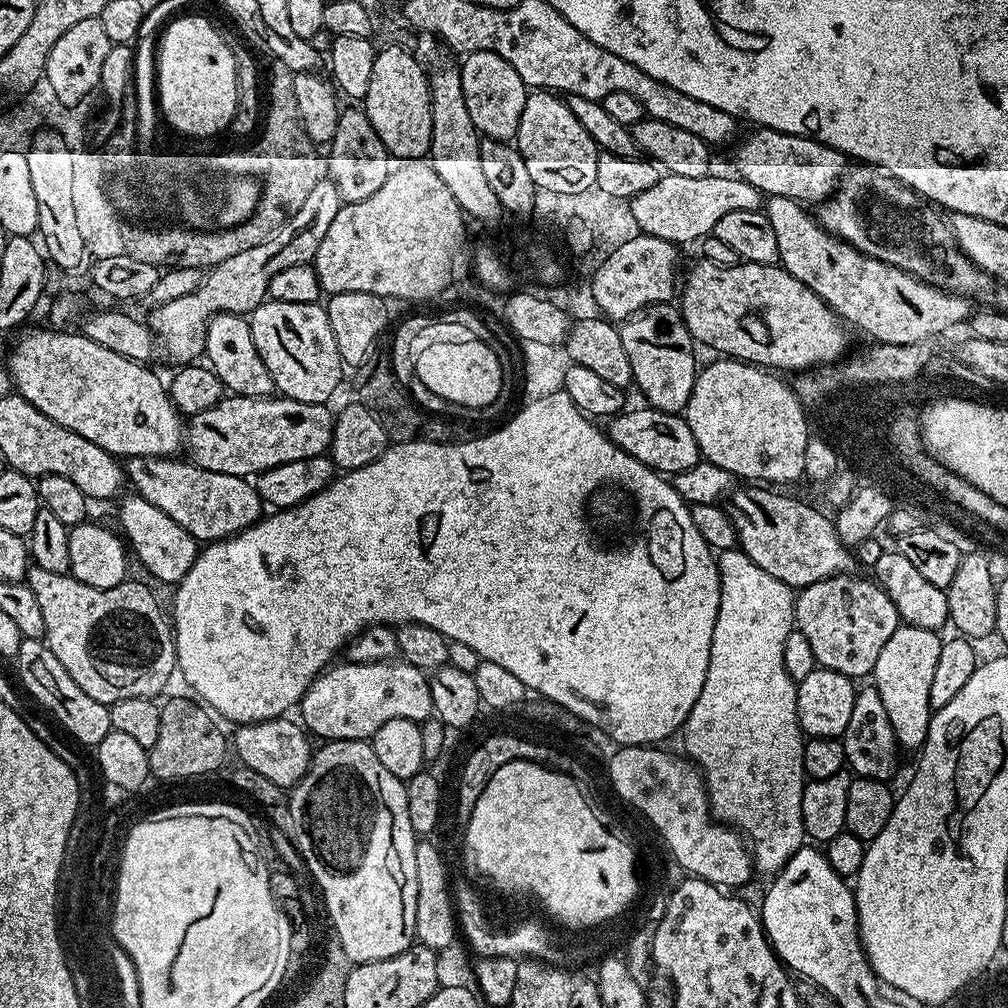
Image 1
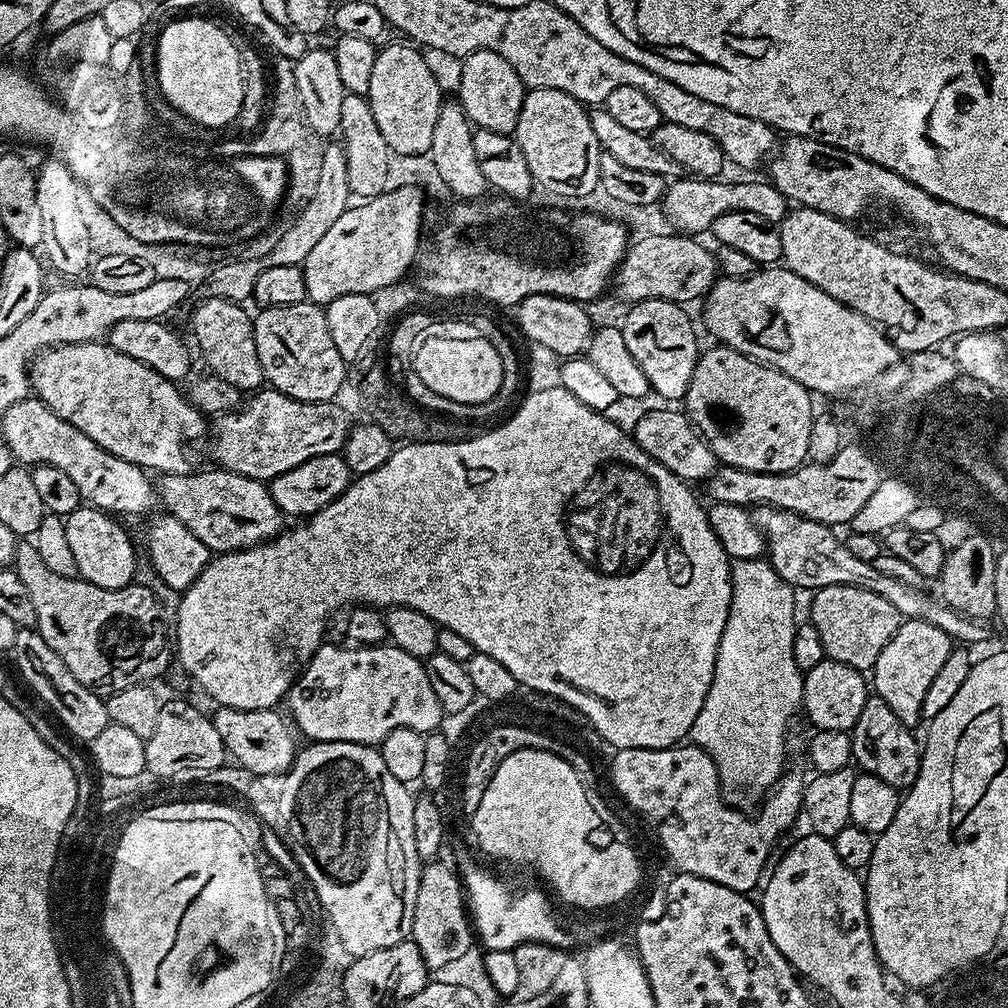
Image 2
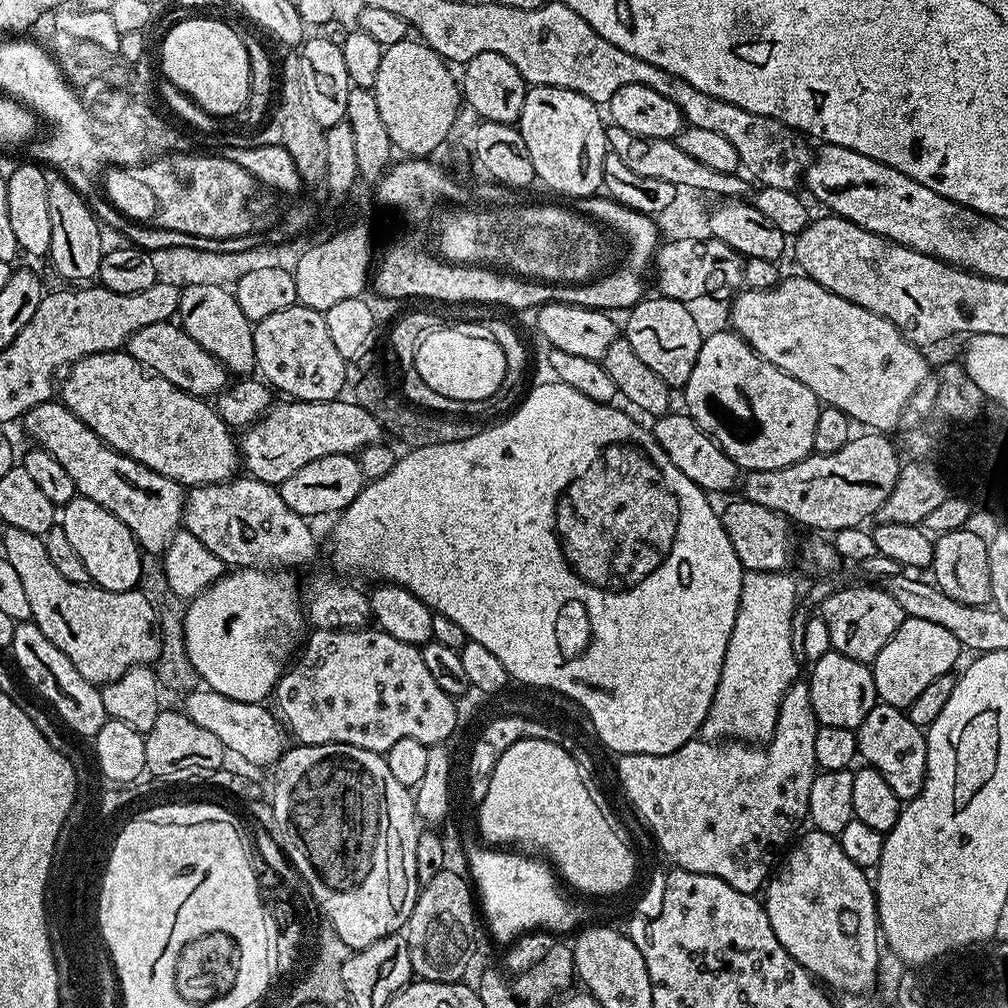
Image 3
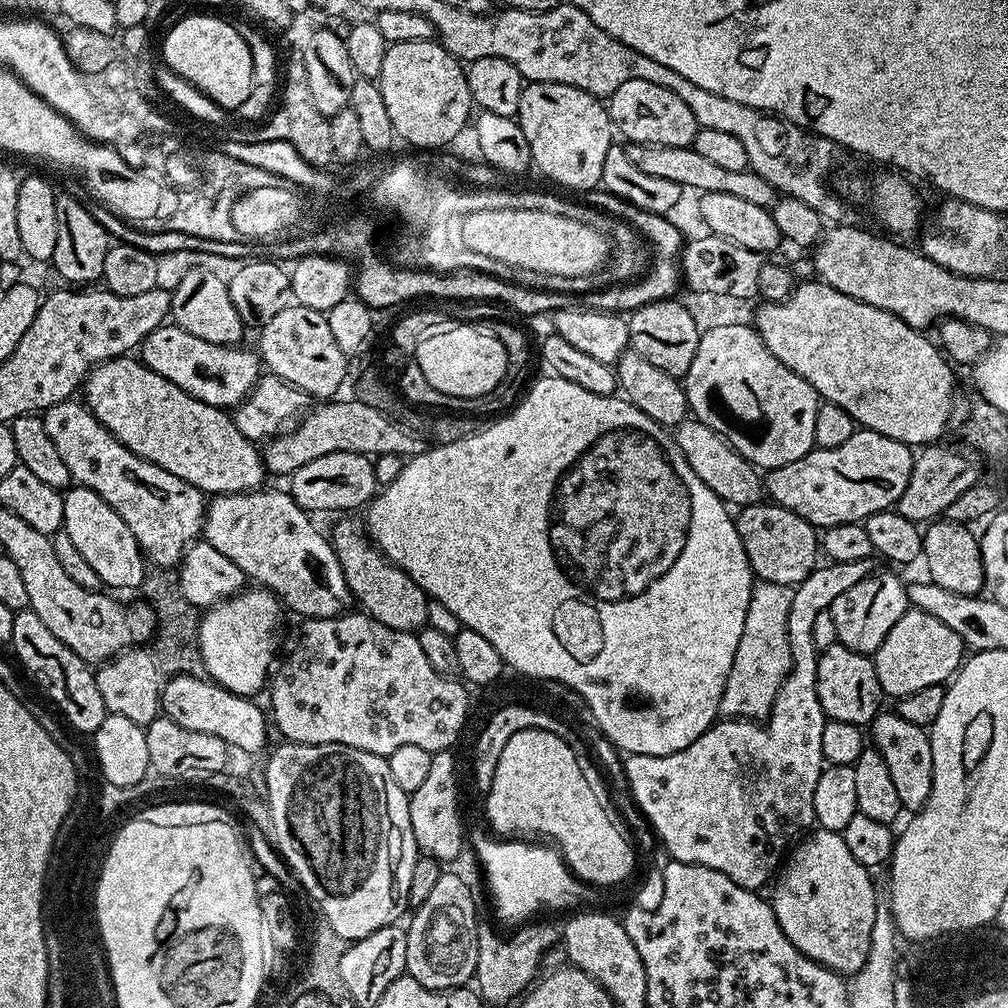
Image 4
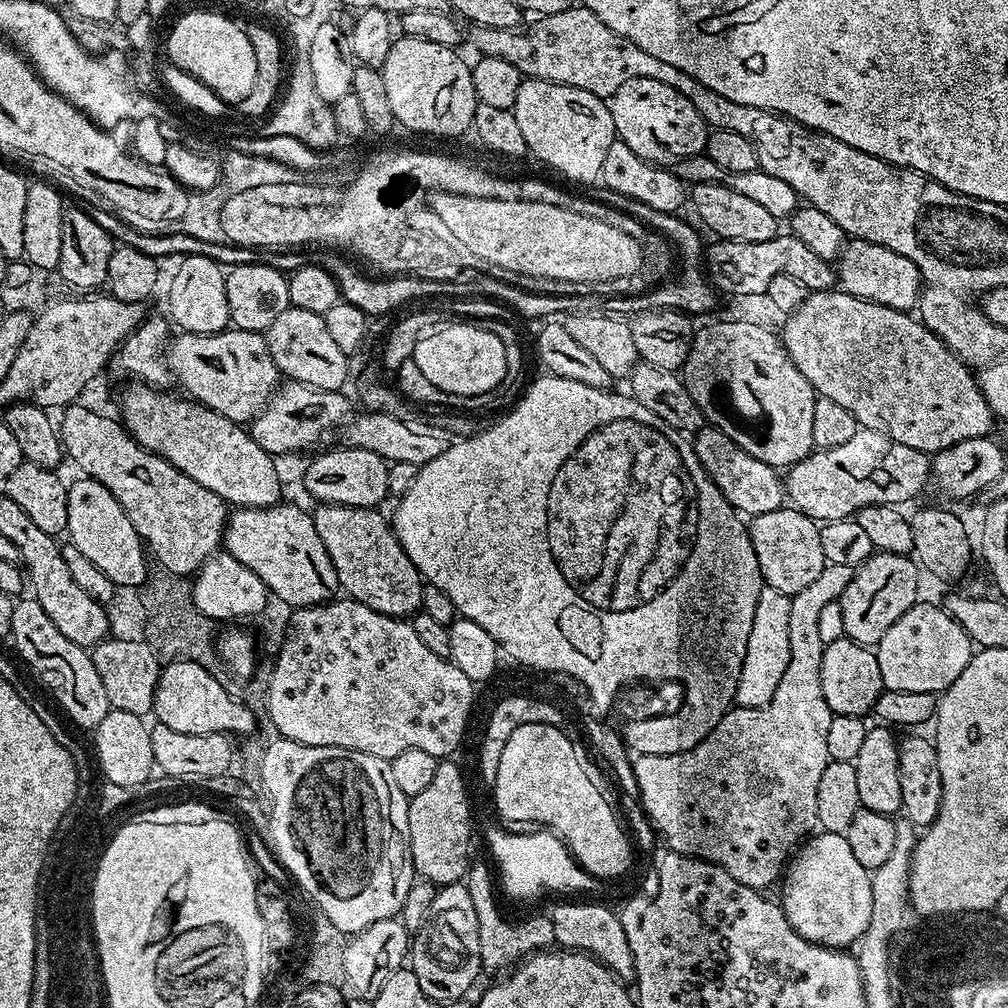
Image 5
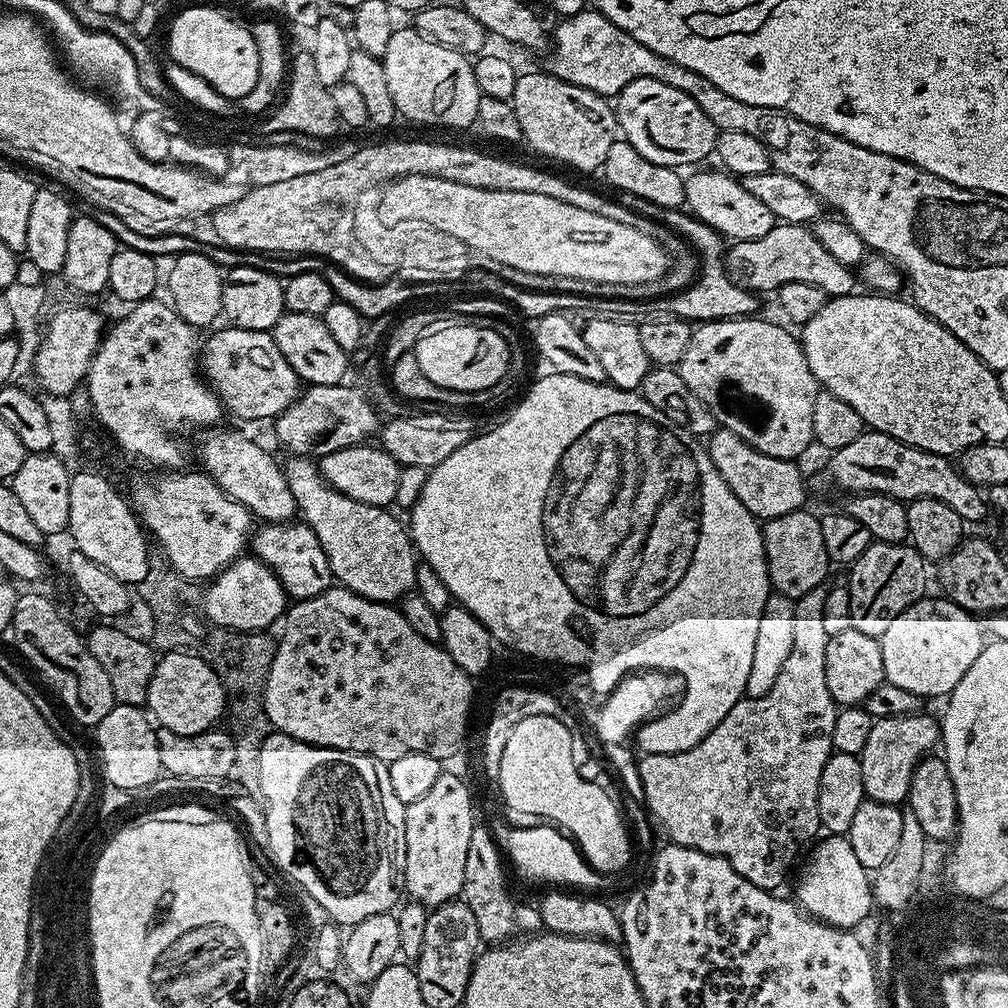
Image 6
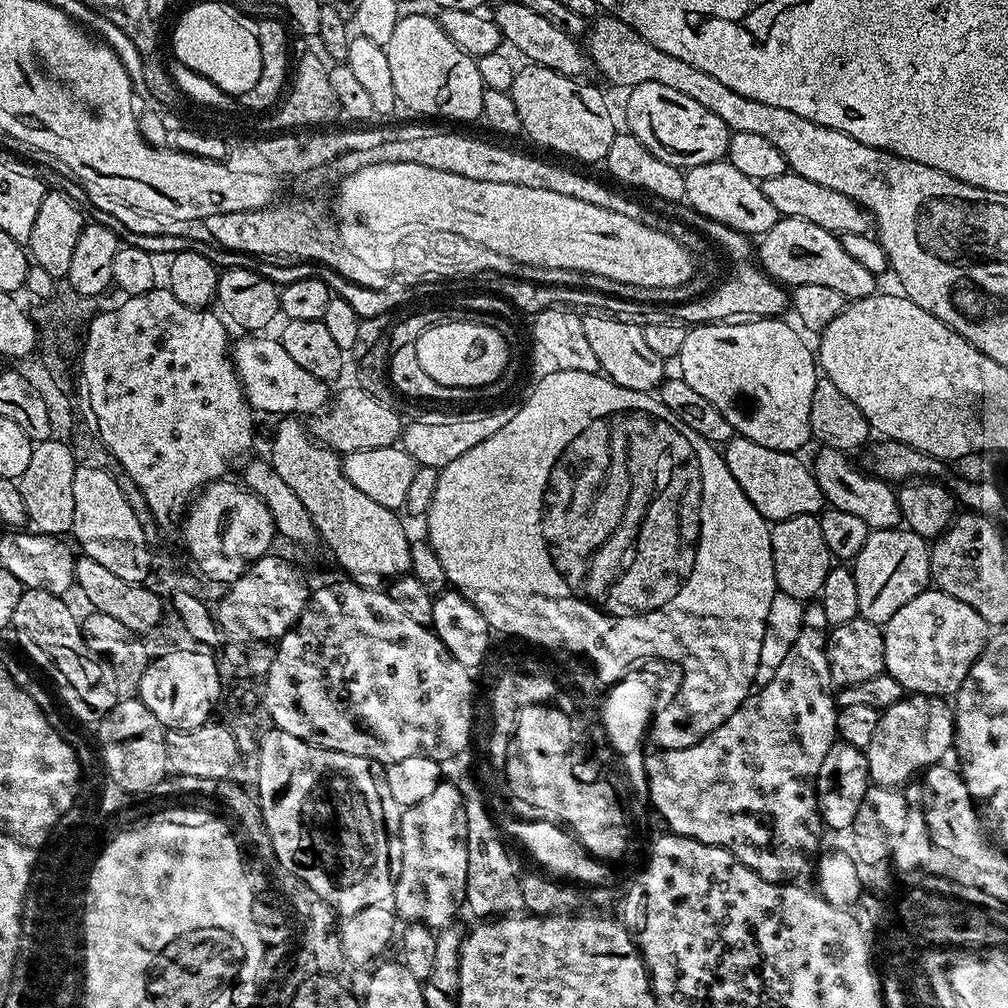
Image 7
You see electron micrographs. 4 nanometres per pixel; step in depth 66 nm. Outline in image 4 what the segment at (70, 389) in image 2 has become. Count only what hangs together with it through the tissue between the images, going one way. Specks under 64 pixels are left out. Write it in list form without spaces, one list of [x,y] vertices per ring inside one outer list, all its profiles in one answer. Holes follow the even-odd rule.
[[[116,357],[100,364],[85,377],[85,390],[84,400],[88,408],[128,450],[146,462],[154,462],[154,466],[162,466],[162,470],[170,470],[170,474],[182,478],[182,482],[190,482],[200,492],[249,492],[265,483],[266,469],[261,449],[238,431],[225,409],[215,408],[186,394],[186,390],[145,367],[139,359]]]

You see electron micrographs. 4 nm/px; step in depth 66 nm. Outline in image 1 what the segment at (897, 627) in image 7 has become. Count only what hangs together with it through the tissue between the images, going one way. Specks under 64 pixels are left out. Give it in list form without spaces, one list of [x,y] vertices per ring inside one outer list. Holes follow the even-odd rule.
[[[909,624],[896,628],[886,646],[882,646],[882,654],[878,654],[878,662],[871,674],[874,687],[878,694],[882,694],[890,726],[894,726],[896,743],[901,749],[919,749],[928,736],[928,724],[934,715],[930,706],[930,685],[942,643],[938,637],[936,632]]]

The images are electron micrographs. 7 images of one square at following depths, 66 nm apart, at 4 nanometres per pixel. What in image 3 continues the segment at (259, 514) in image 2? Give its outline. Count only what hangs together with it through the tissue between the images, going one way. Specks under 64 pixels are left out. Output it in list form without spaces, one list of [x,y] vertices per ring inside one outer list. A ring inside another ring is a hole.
[[[236,476],[230,480],[224,480],[222,483],[195,485],[194,487],[191,487],[189,492],[185,495],[184,518],[182,524],[185,528],[185,531],[194,534],[194,536],[197,537],[208,550],[213,551],[218,558],[222,559],[226,566],[232,568],[264,568],[267,566],[278,565],[288,568],[292,566],[290,564],[296,563],[298,558],[302,560],[310,560],[316,554],[316,540],[311,528],[308,526],[309,521],[305,517],[298,515],[296,511],[290,509],[290,506],[286,505],[286,502],[284,502],[282,499],[279,489],[275,485],[264,483],[261,480],[254,480],[249,476]]]

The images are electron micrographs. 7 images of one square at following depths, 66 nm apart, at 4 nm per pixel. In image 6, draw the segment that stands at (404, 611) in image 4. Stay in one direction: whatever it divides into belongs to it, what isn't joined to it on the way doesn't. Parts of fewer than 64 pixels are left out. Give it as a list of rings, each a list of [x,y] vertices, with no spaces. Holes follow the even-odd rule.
[[[293,455],[289,460],[292,461],[289,464],[285,463],[283,470],[290,486],[290,494],[294,494],[294,502],[303,523],[308,524],[310,530],[317,535],[318,542],[321,543],[322,550],[329,559],[335,583],[341,588],[348,588],[362,598],[370,598],[374,602],[383,604],[395,605],[409,595],[416,586],[418,563],[418,553],[412,543],[409,529],[405,525],[403,528],[399,518],[391,516],[387,507],[379,508],[373,504],[358,502],[354,498],[346,498],[346,494],[328,487],[328,483],[320,474],[319,467],[311,459]]]

